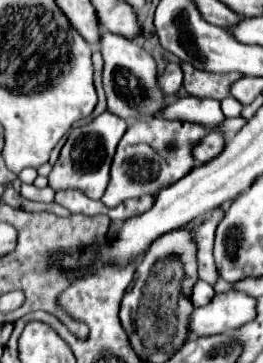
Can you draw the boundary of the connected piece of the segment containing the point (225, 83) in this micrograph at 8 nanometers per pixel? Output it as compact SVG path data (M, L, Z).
M181 62L181 66L183 66L183 74L185 74L185 90L197 98L223 100L225 96L229 96L229 86L237 78L241 78L241 76L233 76L233 72L231 74L201 72L185 62Z

